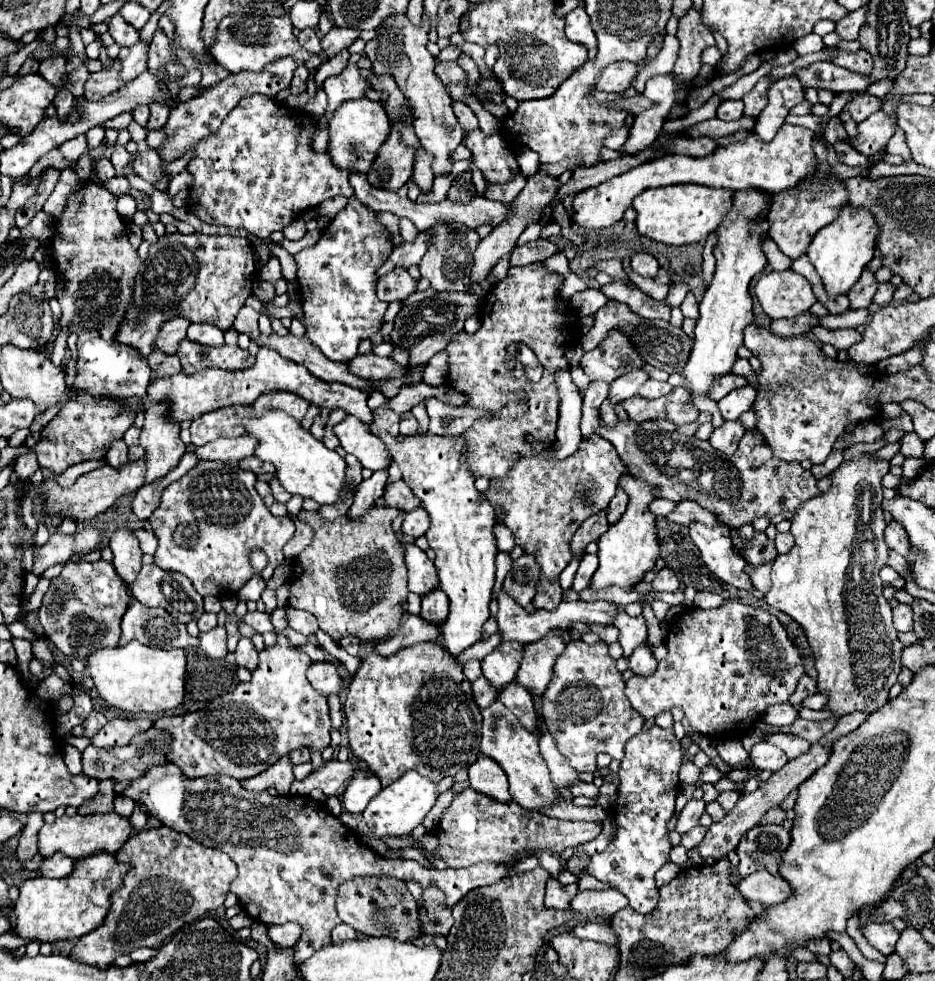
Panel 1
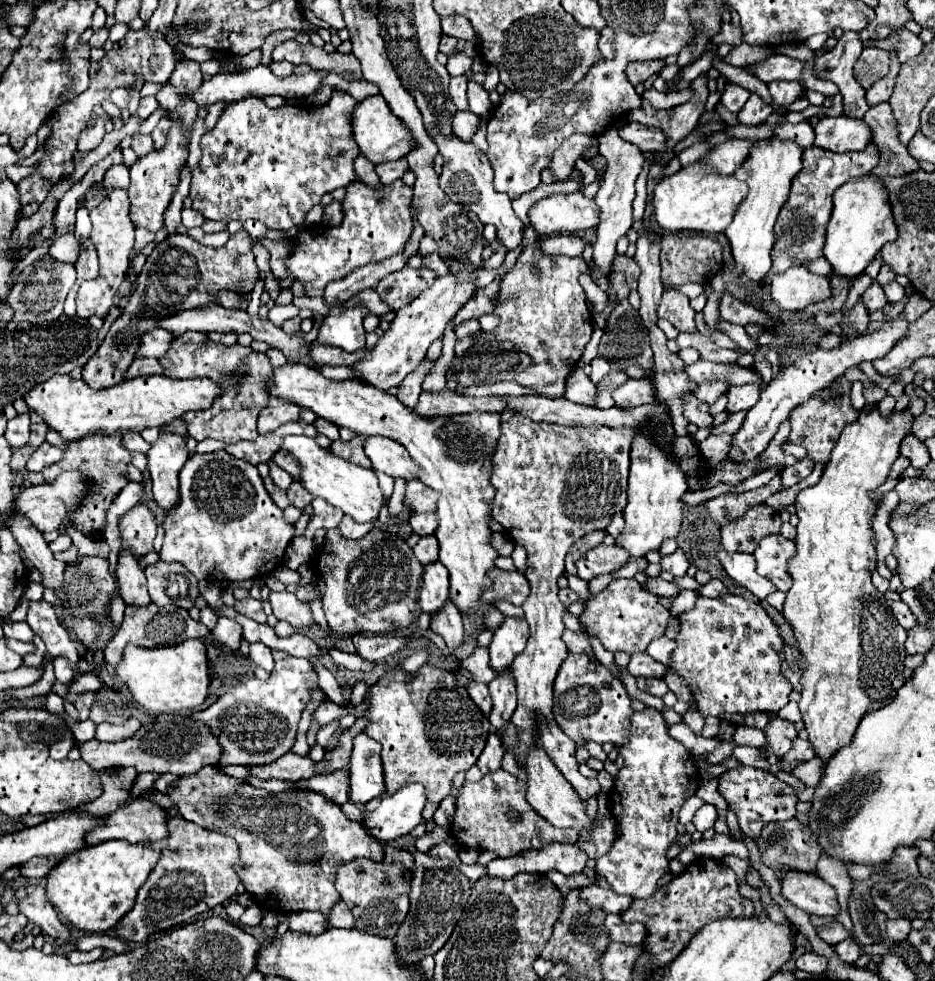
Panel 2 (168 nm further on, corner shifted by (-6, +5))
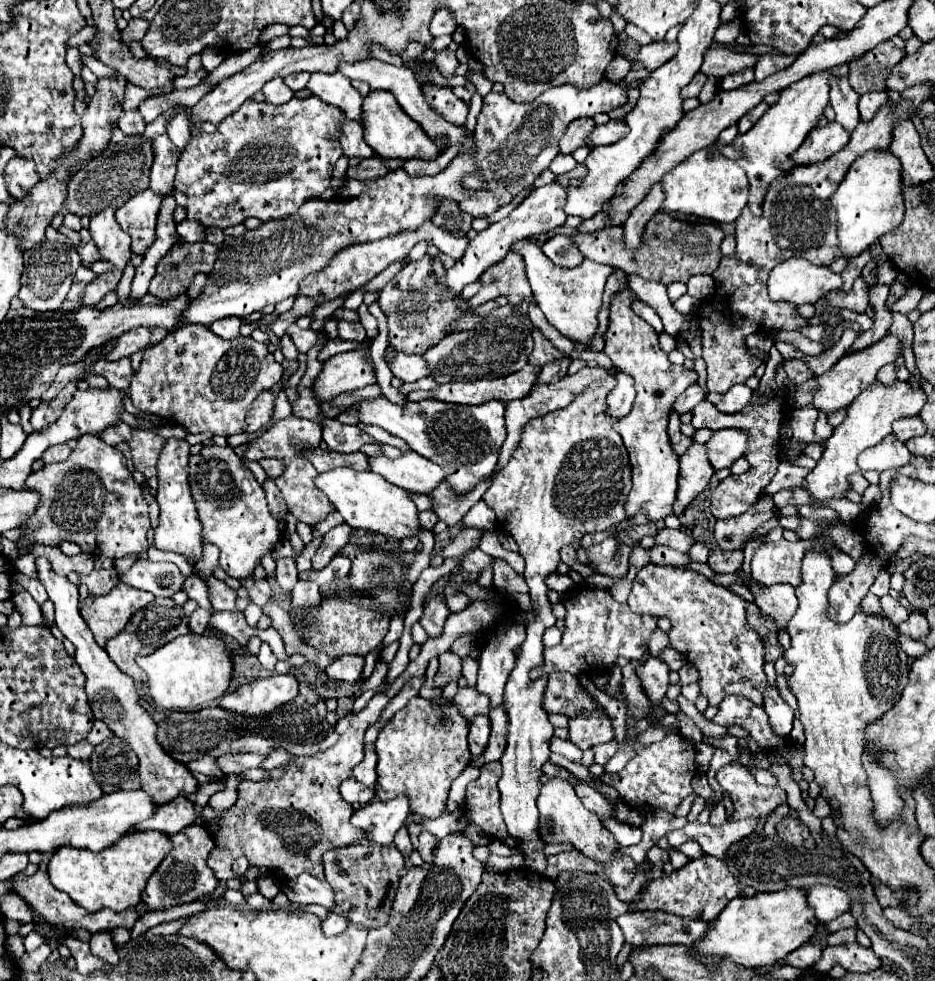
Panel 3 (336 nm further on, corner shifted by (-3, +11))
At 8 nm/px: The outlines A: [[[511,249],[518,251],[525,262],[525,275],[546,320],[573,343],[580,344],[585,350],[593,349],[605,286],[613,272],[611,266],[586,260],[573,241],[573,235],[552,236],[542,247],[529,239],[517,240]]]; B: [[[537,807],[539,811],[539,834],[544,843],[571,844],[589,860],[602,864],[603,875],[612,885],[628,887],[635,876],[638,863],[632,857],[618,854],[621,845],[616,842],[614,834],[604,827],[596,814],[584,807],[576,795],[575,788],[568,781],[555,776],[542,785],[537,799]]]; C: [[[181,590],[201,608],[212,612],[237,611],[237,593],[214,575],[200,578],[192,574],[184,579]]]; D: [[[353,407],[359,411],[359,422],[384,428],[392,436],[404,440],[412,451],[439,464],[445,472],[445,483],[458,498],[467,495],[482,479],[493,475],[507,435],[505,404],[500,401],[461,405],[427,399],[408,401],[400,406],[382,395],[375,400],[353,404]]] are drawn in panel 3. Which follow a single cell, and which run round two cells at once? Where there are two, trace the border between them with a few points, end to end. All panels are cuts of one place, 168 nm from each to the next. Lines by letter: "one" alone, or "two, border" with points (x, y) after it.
A: two, border (541, 247), (541, 251), (548, 258), (563, 267), (573, 267), (582, 260), (585, 260)
B: one
C: two, border (201, 578), (206, 586), (207, 597), (212, 610)
D: one

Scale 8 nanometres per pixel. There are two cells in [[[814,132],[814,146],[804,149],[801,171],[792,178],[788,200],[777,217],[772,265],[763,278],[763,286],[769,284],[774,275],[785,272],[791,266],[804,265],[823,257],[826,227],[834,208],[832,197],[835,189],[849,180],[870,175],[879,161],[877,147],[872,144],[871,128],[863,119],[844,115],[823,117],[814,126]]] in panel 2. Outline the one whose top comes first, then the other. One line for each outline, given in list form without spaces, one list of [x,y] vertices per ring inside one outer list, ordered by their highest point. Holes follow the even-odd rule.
[[[837,116],[823,117],[814,126],[814,146],[836,153],[866,150],[872,143],[872,132],[863,119]]]
[[[872,143],[868,144],[866,150],[854,153],[836,153],[818,146],[804,149],[801,171],[791,180],[788,200],[779,211],[774,227],[776,241],[772,253],[772,265],[763,278],[763,286],[769,284],[774,275],[785,272],[791,266],[804,265],[823,257],[826,227],[834,208],[832,197],[835,189],[849,180],[858,180],[870,175],[878,161],[878,150]]]

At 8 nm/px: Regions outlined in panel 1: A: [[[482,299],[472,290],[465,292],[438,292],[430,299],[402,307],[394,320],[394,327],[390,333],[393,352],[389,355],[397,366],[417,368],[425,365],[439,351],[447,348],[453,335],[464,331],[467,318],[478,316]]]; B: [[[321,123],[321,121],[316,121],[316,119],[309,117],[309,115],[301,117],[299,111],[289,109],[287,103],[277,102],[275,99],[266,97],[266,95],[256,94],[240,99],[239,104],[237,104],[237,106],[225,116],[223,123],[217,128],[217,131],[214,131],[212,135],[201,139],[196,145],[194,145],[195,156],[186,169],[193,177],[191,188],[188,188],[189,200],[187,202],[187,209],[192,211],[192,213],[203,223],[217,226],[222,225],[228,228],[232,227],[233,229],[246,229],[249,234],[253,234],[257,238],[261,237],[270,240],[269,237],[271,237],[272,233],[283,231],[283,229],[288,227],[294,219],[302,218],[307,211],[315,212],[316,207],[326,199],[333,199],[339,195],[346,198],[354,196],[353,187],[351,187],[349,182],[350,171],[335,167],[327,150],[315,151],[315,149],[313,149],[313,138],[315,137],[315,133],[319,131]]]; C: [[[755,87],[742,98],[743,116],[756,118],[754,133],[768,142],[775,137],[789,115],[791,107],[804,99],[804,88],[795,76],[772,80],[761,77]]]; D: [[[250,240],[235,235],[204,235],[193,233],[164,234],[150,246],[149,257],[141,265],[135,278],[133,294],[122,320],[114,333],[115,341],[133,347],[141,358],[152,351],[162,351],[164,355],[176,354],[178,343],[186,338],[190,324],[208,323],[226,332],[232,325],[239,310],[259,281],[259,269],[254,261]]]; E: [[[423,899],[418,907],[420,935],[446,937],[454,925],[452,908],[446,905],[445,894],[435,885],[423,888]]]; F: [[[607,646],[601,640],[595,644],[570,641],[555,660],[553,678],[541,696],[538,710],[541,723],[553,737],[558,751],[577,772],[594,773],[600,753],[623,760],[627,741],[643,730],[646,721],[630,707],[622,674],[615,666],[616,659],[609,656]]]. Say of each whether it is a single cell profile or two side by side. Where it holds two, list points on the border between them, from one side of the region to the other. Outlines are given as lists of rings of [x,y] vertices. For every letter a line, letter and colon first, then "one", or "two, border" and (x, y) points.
A: two, border (394, 346), (398, 345), (409, 353), (408, 362), (410, 367)
B: one
C: two, border (774, 80), (766, 93), (767, 104), (755, 117)
D: two, border (190, 323), (184, 317), (170, 318), (160, 327), (153, 340), (155, 349)
E: one
F: one

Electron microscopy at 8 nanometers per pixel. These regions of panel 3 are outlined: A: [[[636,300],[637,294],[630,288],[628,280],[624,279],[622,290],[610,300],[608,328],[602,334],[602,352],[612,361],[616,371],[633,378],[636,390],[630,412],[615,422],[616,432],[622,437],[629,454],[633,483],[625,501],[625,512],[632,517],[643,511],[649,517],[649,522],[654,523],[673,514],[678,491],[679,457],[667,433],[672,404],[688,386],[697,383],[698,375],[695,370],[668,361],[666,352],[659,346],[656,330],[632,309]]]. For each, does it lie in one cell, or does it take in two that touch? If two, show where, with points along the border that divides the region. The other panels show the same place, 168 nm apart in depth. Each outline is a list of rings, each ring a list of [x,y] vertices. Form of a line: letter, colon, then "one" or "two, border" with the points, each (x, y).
A: one

